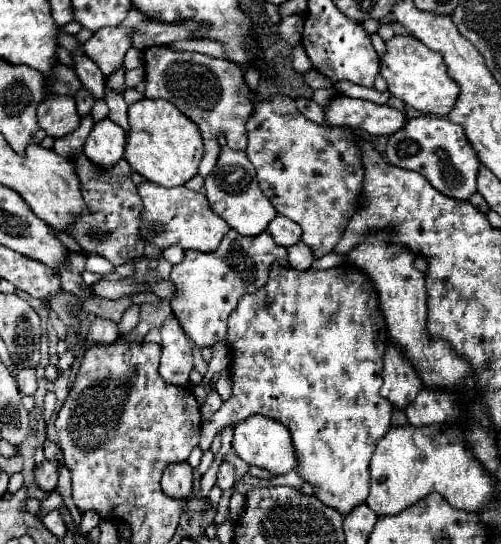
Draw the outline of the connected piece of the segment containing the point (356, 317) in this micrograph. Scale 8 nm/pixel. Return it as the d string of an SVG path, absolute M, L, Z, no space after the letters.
M274 263L270 267L268 283L256 293L240 297L236 309L228 319L228 351L232 397L214 413L210 423L202 423L200 449L208 451L212 439L222 427L236 427L250 415L266 415L284 423L292 435L296 451L298 475L314 485L314 495L328 507L348 515L356 505L364 503L370 489L370 457L376 441L384 437L392 421L392 403L380 395L382 387L382 357L386 339L382 343L382 311L376 289L372 289L370 307L370 279L354 265L344 265L326 271L298 271Z

